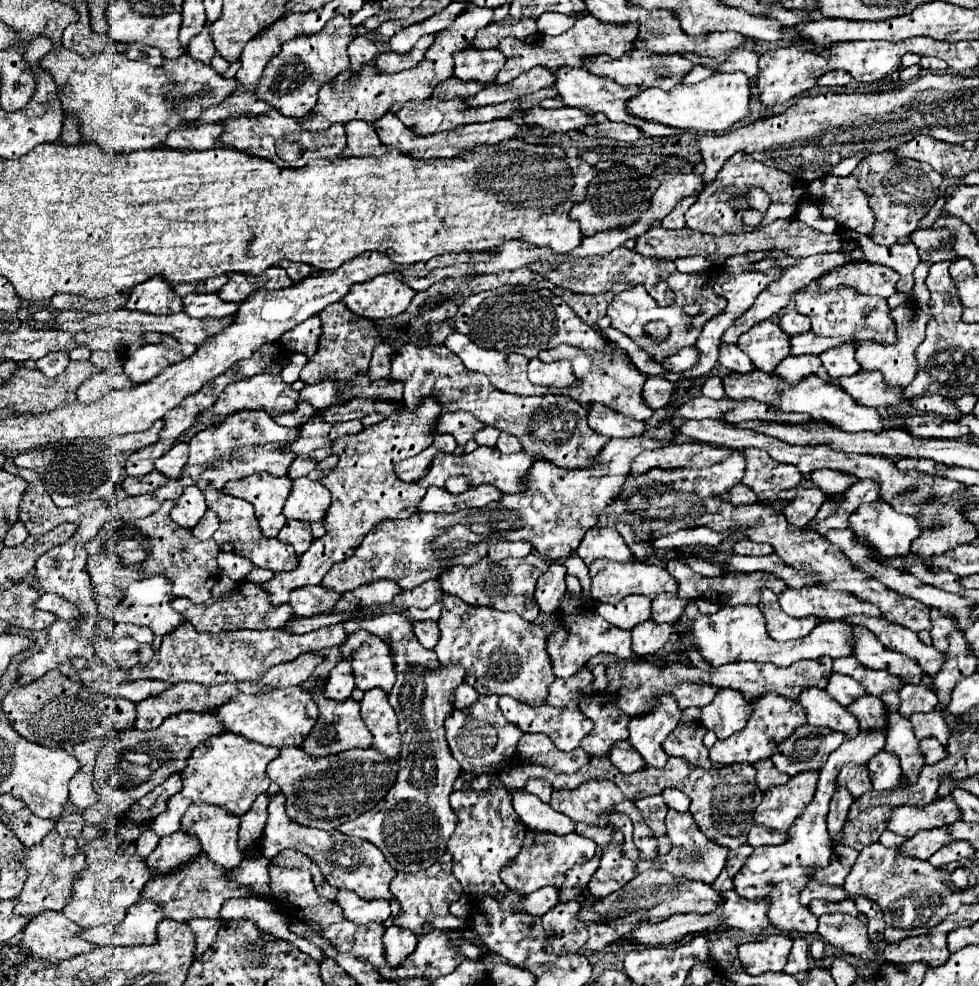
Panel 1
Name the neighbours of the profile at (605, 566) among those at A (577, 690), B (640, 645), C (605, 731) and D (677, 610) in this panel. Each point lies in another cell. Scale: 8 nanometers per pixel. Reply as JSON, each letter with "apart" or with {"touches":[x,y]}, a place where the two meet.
{"A":"apart","B":"apart","C":"apart","D":{"touches":[663,593]}}

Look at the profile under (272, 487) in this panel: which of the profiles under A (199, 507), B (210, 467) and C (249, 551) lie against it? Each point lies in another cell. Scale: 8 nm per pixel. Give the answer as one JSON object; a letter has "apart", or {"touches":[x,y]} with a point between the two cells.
{"A":"apart","B":{"touches":[252,475]},"C":{"touches":[254,512]}}

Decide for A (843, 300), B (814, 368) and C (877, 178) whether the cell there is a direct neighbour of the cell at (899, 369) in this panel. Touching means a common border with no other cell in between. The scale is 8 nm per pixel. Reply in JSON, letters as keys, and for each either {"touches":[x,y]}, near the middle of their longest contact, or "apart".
{"A":{"touches":[883,342]},"B":"apart","C":"apart"}

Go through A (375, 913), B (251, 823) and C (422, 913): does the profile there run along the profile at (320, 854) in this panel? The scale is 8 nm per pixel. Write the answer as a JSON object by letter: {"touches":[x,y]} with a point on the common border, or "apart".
{"A":{"touches":[361,896]},"B":{"touches":[264,827]},"C":{"touches":[390,883]}}

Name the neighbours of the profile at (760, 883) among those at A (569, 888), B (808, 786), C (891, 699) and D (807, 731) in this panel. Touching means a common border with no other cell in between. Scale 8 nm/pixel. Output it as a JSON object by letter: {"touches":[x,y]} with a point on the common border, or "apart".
{"A":"apart","B":{"touches":[809,804]},"C":{"touches":[885,740]},"D":{"touches":[830,753]}}

